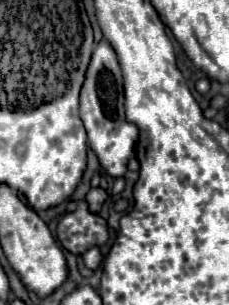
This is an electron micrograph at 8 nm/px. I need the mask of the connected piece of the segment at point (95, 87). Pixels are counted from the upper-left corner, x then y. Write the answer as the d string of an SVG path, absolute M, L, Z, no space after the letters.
M101 39L95 45L95 51L91 55L91 63L85 75L85 83L81 89L81 119L87 129L87 139L91 149L97 153L101 167L113 175L113 177L123 177L127 171L127 161L135 153L135 141L137 141L137 127L125 119L123 111L123 75L121 67L115 55L115 49Z

